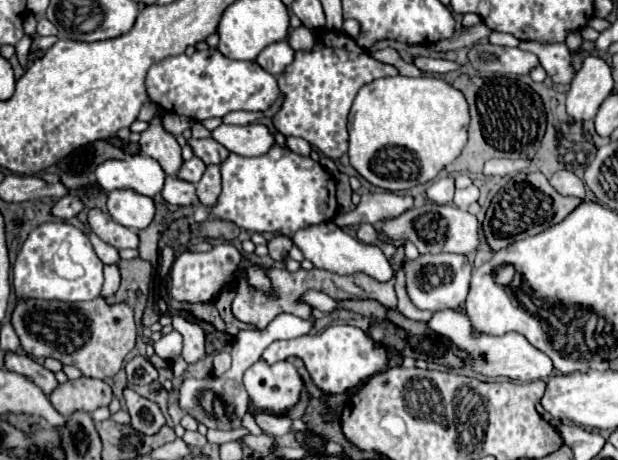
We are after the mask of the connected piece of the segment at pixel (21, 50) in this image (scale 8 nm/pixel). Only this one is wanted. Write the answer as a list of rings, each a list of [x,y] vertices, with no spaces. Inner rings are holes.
[[[24,35],[22,41],[16,45],[16,57],[20,61],[20,65],[26,69],[30,63],[28,63],[28,53],[30,53],[30,45],[32,45],[32,37],[30,35]]]

